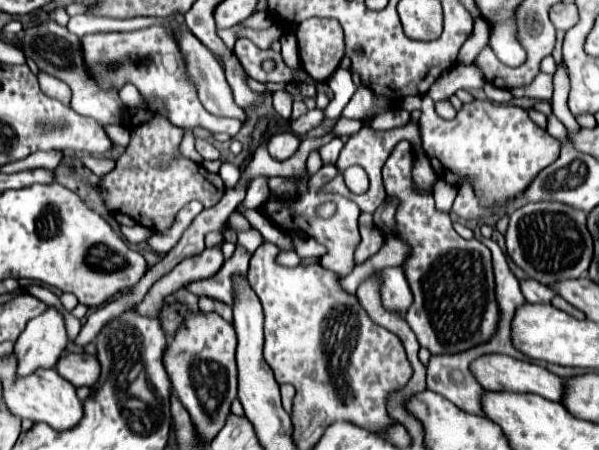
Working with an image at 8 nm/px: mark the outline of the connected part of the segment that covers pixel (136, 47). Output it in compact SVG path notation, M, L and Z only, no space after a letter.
M153 25L131 33L93 33L81 37L81 51L87 75L103 91L119 91L125 83L133 83L149 103L161 103L167 119L181 129L203 127L211 133L227 133L235 137L241 129L239 119L215 117L203 109L193 85L185 75L185 63L181 59L177 41L169 27Z

